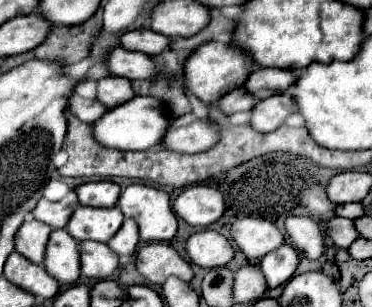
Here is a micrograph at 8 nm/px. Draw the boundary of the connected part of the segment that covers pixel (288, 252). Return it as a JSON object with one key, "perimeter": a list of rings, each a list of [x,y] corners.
{"perimeter":[[[283,243],[279,249],[271,251],[261,259],[261,269],[265,273],[269,287],[279,287],[287,283],[293,277],[297,265],[299,265],[299,253],[289,243]]]}

